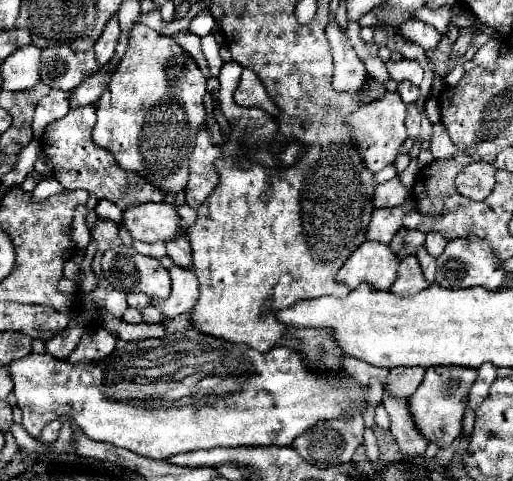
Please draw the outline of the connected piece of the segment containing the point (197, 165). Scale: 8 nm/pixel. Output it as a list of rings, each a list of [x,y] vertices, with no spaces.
[[[201,126],[197,131],[196,144],[189,159],[190,179],[186,185],[186,203],[192,205],[194,209],[212,193],[202,189],[212,189],[214,187],[212,183],[218,183],[218,180],[215,180],[218,175],[215,170],[215,161],[221,156],[221,152],[219,147],[210,143],[210,139],[211,130]]]

